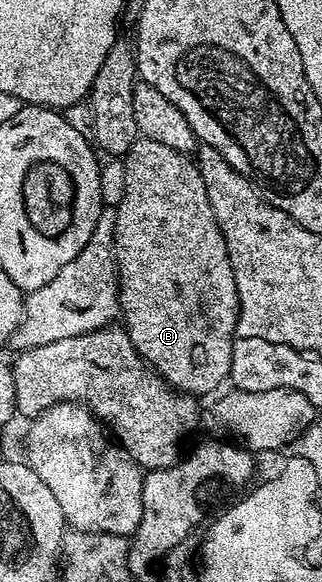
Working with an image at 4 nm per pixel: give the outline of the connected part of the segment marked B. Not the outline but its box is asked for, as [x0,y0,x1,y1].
[114,137,238,397]

